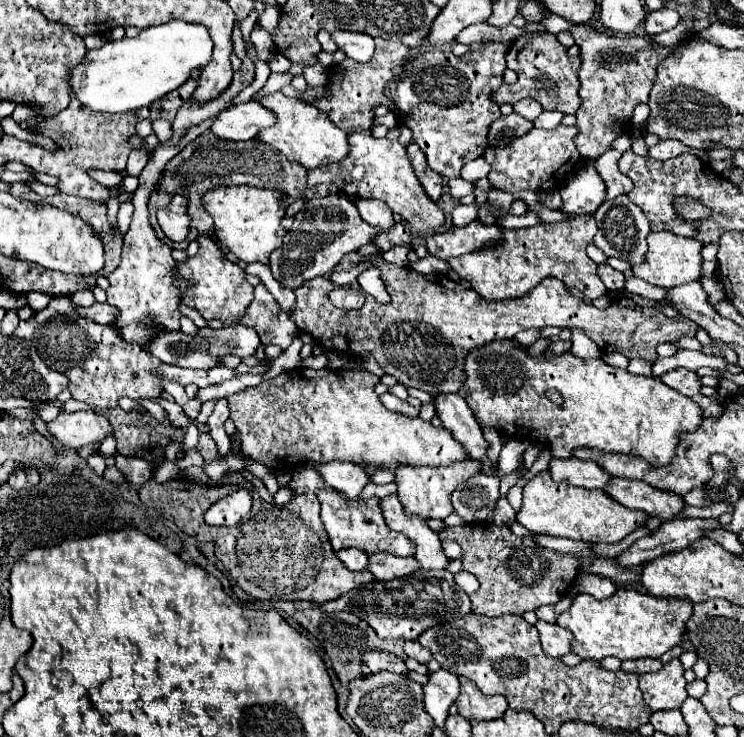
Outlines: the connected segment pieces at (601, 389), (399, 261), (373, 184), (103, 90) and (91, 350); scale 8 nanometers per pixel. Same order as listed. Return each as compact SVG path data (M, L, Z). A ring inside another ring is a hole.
M493 341L493 345L477 347L467 353L465 361L467 379L461 387L463 399L471 405L481 425L493 429L509 431L509 437L529 437L529 433L549 447L553 457L571 457L575 447L589 447L605 453L621 453L645 459L651 467L665 467L673 459L681 433L699 429L703 421L703 411L689 397L665 387L655 377L639 377L627 373L627 369L617 369L607 365L603 359L579 359L565 353L555 359L529 357L527 349L517 347L515 341ZM553 387L561 391L565 403L557 407L545 397L545 389Z
M396 245L390 250L383 253L383 258L391 264L399 267L407 266L409 261L407 259L408 253L412 250L411 245Z
M361 131L349 135L349 155L339 163L329 163L315 171L309 171L309 185L319 183L333 183L339 187L341 193L347 197L361 197L361 199L381 199L385 201L393 213L399 213L403 221L413 227L415 231L425 231L433 227L441 227L445 223L445 213L439 209L437 203L429 199L429 195L421 189L413 167L407 159L405 147L399 141L389 139L373 139L371 131Z
M167 21L143 29L133 39L107 41L101 49L87 51L81 65L69 71L71 91L93 111L121 113L141 109L183 85L193 69L203 69L211 61L213 41L205 25Z
M65 295L53 297L43 311L37 311L29 321L21 321L15 335L33 341L39 357L49 367L69 377L69 391L73 393L73 399L85 401L101 409L117 407L119 397L131 397L131 399L159 397L163 393L161 377L169 377L181 385L195 383L197 387L209 387L223 383L225 379L237 377L237 373L227 367L195 371L165 365L157 361L157 357L153 357L151 353L145 353L139 345L125 343L117 333L117 329L113 329L111 325L99 325L95 321L79 317L73 309L71 299Z

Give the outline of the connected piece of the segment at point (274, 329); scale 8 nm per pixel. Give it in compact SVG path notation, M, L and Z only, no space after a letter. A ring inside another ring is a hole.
M263 283L255 287L255 299L247 307L247 315L241 319L241 323L255 327L263 345L273 343L281 349L287 349L293 337L299 333Z

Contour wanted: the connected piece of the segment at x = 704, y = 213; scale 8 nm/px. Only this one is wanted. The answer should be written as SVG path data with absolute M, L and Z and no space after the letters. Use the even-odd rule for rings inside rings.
M677 197L677 199L675 199L675 211L681 213L681 217L685 217L685 219L689 219L689 221L709 217L709 209L703 207L699 201L689 199L689 197Z

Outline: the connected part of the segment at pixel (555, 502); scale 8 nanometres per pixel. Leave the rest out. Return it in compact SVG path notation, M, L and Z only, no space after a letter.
M539 473L525 485L523 507L517 513L517 521L531 533L567 537L585 543L619 543L637 527L643 527L647 519L647 513L625 509L599 489L581 489L555 483L549 473Z

